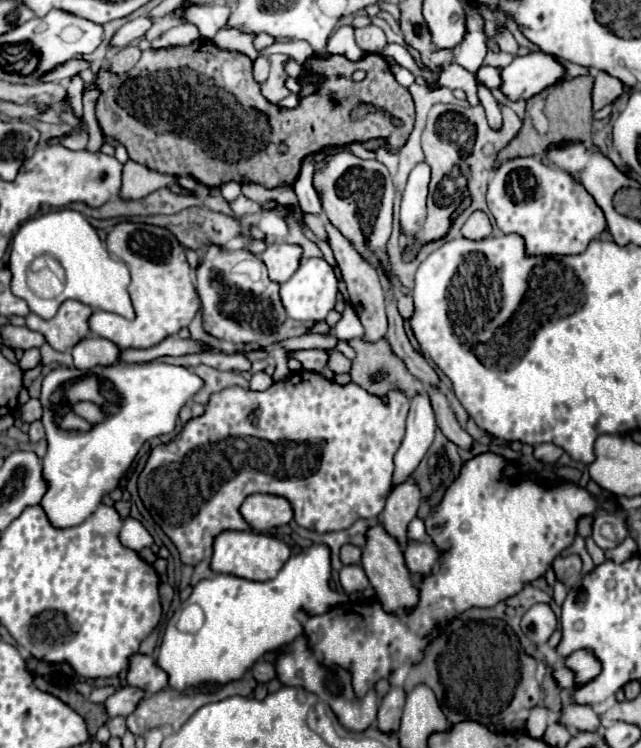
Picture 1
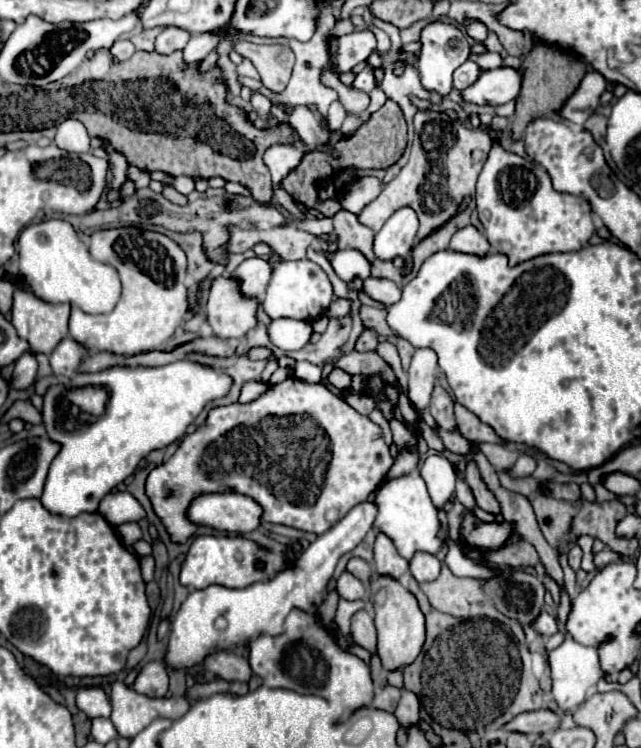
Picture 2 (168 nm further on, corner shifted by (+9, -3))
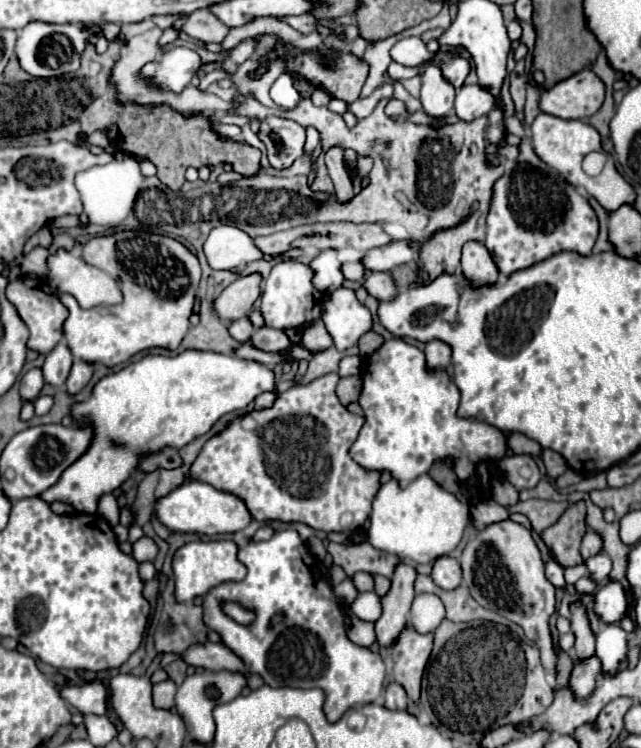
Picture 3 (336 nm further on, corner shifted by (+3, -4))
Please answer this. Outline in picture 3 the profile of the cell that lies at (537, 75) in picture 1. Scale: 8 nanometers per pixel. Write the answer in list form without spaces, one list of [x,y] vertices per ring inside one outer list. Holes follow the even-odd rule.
[[[463,85],[455,97],[455,113],[461,121],[473,121],[487,115],[495,105],[495,97],[479,85]]]

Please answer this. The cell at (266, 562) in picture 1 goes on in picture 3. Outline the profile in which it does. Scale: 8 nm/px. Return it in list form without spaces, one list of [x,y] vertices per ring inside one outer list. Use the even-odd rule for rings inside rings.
[[[191,541],[179,547],[173,555],[175,577],[175,601],[187,603],[195,597],[203,597],[209,589],[225,581],[243,581],[245,567],[237,561],[237,545],[233,541]]]

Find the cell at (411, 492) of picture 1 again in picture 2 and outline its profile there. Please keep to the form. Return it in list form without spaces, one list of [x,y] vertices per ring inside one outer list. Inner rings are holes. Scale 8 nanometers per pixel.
[[[377,534],[375,538],[375,574],[399,578],[409,568],[409,562],[399,556],[393,540],[389,536]]]

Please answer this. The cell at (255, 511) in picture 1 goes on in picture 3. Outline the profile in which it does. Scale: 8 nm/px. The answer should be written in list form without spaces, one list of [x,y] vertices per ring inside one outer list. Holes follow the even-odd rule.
[[[189,481],[171,489],[165,497],[153,503],[153,513],[157,515],[159,523],[165,525],[169,531],[199,533],[199,535],[235,533],[245,529],[251,521],[251,513],[247,511],[245,503],[239,497],[225,491],[217,491],[215,487],[203,481]]]

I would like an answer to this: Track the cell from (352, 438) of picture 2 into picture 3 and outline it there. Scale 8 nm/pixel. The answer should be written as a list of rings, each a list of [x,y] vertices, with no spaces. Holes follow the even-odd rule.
[[[329,373],[315,379],[309,385],[291,387],[289,391],[281,393],[271,409],[251,411],[245,417],[235,419],[225,431],[211,437],[195,463],[191,465],[191,479],[207,481],[215,489],[229,491],[245,501],[253,519],[257,521],[299,521],[307,523],[313,529],[331,533],[343,531],[343,515],[351,513],[351,527],[355,529],[369,519],[373,497],[379,491],[379,473],[365,471],[349,457],[349,447],[357,439],[359,429],[363,427],[365,419],[361,415],[343,413],[347,411],[335,395],[339,375]]]

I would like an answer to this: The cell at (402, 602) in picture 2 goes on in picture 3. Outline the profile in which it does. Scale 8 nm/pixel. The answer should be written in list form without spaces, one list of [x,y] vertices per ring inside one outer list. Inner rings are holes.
[[[407,627],[399,635],[395,647],[391,649],[395,659],[393,677],[399,685],[403,685],[409,699],[413,699],[415,703],[419,701],[419,695],[421,695],[421,679],[423,679],[423,671],[427,667],[431,649],[433,649],[433,635],[431,633],[419,635],[413,627]]]

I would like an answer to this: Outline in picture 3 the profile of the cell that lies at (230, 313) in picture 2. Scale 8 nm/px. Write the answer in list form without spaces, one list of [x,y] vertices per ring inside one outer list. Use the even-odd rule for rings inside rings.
[[[247,317],[237,319],[237,321],[233,321],[229,325],[229,335],[239,343],[247,343],[251,339],[251,333],[253,333],[253,325],[251,325],[251,321]]]

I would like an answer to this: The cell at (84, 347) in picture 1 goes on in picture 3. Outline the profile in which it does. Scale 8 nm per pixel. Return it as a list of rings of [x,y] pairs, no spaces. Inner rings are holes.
[[[61,341],[53,351],[47,353],[45,363],[41,367],[45,383],[49,383],[53,387],[55,385],[57,387],[63,387],[65,381],[67,381],[67,375],[71,371],[71,363],[73,363],[73,355],[69,353],[65,341]]]

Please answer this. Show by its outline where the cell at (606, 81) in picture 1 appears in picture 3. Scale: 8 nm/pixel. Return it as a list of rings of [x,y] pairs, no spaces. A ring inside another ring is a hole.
[[[583,69],[551,89],[543,89],[539,109],[561,119],[587,119],[601,107],[603,95],[601,79],[591,69]]]

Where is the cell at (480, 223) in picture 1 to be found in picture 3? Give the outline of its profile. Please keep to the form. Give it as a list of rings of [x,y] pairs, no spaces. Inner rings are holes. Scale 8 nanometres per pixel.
[[[469,241],[463,247],[461,269],[473,289],[481,289],[481,285],[495,285],[499,279],[497,265],[493,263],[489,251],[485,249],[485,245],[475,241]]]

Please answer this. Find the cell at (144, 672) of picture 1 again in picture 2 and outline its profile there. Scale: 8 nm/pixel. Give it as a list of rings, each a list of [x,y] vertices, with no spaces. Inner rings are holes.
[[[163,662],[145,664],[133,682],[135,692],[145,694],[145,696],[153,696],[153,698],[165,696],[167,686],[169,686],[169,674],[167,674],[167,668]]]

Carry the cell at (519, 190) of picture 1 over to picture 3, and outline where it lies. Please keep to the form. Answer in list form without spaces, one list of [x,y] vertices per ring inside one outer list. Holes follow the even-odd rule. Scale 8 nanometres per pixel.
[[[519,163],[511,173],[505,173],[493,189],[485,247],[503,277],[509,277],[519,269],[527,269],[561,251],[591,255],[597,239],[597,215],[575,187],[551,169],[539,169],[539,177],[535,181],[531,177],[533,169],[527,163]]]

